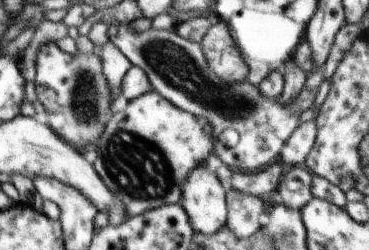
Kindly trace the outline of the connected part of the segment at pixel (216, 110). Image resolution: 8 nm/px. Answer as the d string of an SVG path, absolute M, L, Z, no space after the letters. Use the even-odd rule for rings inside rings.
M118 23L108 27L109 40L134 66L141 67L146 72L154 90L178 109L193 113L195 116L202 116L209 121L213 133L213 153L232 169L242 169L242 171L250 169L251 172L256 172L278 160L283 145L300 125L300 114L312 107L318 95L318 87L322 85L324 79L322 75L324 67L320 66L312 70L306 74L306 81L301 92L291 102L281 104L276 98L270 99L262 95L262 92L246 79L238 83L230 83L218 77L208 65L201 44L180 37L176 31L150 29L137 32L134 28L128 28L128 25L122 26Z

